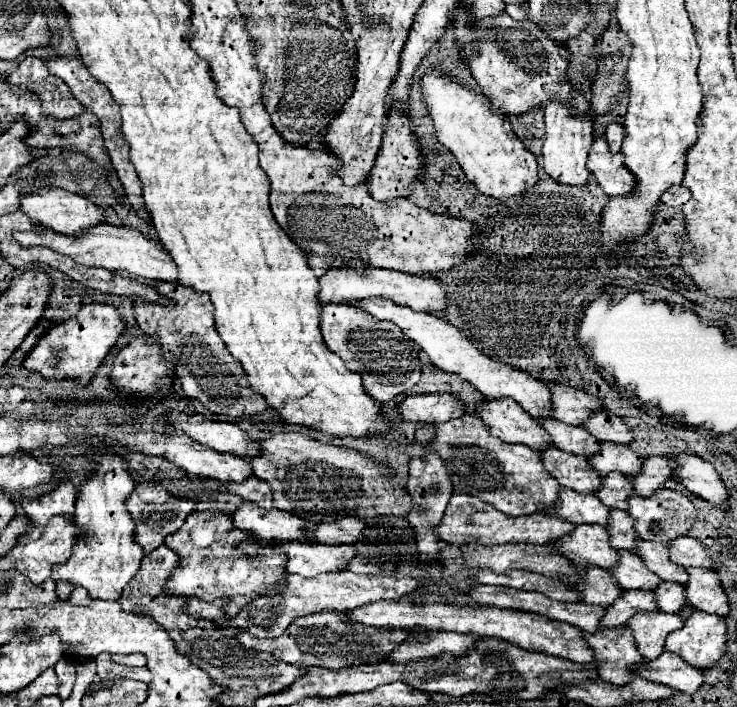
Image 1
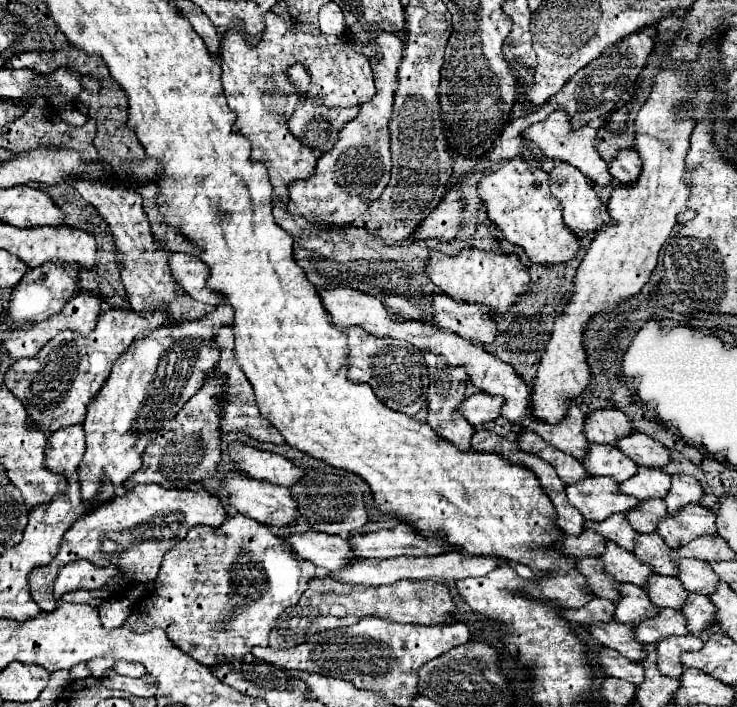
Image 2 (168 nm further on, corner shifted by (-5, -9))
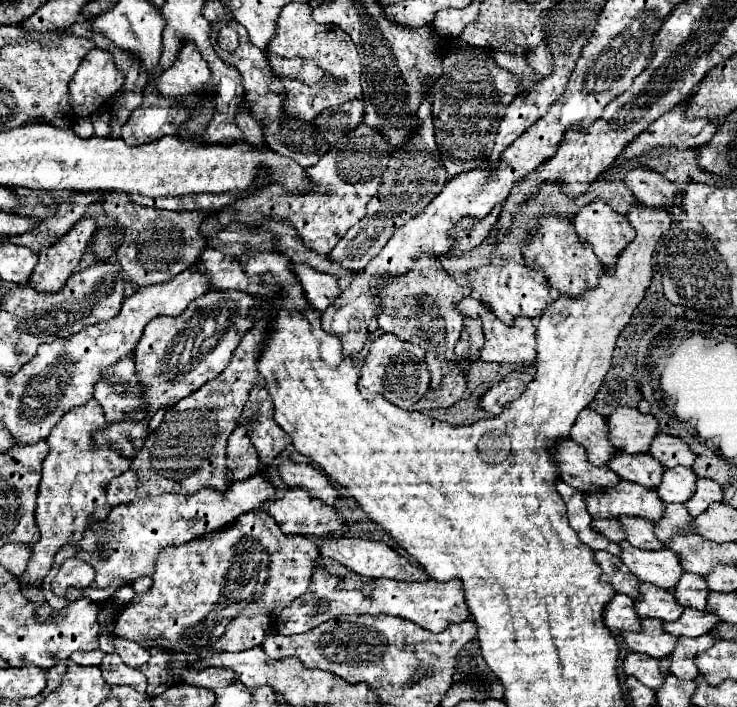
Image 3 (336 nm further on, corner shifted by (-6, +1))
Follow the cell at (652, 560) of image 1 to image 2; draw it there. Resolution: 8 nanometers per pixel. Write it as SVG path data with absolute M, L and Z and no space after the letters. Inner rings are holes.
M679 559L679 579L683 587L691 593L701 593L701 595L711 595L717 591L719 577L711 569L709 563L701 559Z

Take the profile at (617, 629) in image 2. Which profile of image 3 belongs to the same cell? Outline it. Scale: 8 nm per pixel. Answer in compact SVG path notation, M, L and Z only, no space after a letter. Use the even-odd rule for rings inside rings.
M640 619L640 631L626 631L620 633L622 641L638 653L646 653L654 659L666 657L674 651L676 645L676 637L668 635L666 631L662 631L662 621L656 619Z

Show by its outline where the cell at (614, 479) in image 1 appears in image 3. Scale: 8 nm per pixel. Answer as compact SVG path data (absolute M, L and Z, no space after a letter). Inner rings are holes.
M666 503L664 517L660 521L654 521L654 533L656 533L656 537L662 543L666 543L672 535L676 535L680 531L686 531L686 527L690 525L690 521L692 521L692 517L684 509L684 505L680 505L680 503L668 505Z

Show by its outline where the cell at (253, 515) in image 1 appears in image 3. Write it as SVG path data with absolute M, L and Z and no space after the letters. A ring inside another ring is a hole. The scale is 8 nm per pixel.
M324 537L320 547L320 555L326 559L336 559L336 563L352 569L354 573L360 573L362 577L386 577L386 579L404 579L404 581L426 581L430 579L428 573L420 567L414 567L406 557L398 555L394 549L390 549L382 541L370 541L370 539L348 539L348 537Z

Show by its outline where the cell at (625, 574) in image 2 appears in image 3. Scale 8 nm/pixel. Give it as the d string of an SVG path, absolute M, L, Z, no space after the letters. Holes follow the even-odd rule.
M620 541L620 559L622 563L640 579L646 583L654 583L662 589L672 591L680 579L682 567L678 563L678 555L660 549L660 551L644 551L632 547L628 541Z

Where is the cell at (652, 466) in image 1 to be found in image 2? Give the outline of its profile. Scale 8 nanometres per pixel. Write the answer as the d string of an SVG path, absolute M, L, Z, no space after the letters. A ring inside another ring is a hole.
M673 475L673 483L671 483L671 491L667 493L667 511L671 515L679 513L685 505L691 503L699 503L703 497L703 487L695 477L689 475Z

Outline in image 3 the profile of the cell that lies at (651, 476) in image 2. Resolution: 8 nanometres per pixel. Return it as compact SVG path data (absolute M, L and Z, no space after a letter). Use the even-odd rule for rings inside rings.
M690 467L664 469L660 485L654 489L666 503L684 503L696 489L696 473Z

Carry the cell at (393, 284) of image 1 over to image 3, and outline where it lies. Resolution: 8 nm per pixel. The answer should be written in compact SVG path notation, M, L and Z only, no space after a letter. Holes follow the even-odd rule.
M464 297L460 303L456 303L456 309L464 317L476 317L482 323L484 329L484 347L480 349L480 357L484 361L496 361L496 363L522 363L530 365L536 361L536 319L518 317L514 325L504 325L488 307L484 307L474 297Z

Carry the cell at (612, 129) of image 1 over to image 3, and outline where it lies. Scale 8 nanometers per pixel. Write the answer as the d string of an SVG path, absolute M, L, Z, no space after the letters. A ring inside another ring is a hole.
M644 165L632 167L626 173L626 185L636 195L636 199L650 207L672 207L678 203L678 195L682 191L682 185L668 181L664 175L660 175L654 169L648 169Z

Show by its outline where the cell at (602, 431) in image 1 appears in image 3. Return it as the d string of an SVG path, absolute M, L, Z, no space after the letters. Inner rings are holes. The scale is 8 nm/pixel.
M656 433L656 437L652 437L652 449L648 449L648 453L656 457L656 461L660 461L664 467L692 467L694 463L694 453L690 447L682 439L664 433Z

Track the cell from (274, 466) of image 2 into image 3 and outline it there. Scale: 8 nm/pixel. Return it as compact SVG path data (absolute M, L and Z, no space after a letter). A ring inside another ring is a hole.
M286 457L282 461L282 465L278 467L278 473L282 477L282 481L288 487L300 487L304 489L308 495L324 501L326 505L334 505L334 501L338 499L336 489L328 483L328 479L314 469L312 465L306 463L294 463L290 457Z

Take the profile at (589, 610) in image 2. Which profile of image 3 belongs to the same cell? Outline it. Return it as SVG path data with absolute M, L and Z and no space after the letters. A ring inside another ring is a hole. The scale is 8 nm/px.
M616 593L608 605L604 607L604 625L616 633L616 631L638 631L640 629L640 617L634 611L634 601L628 595Z

